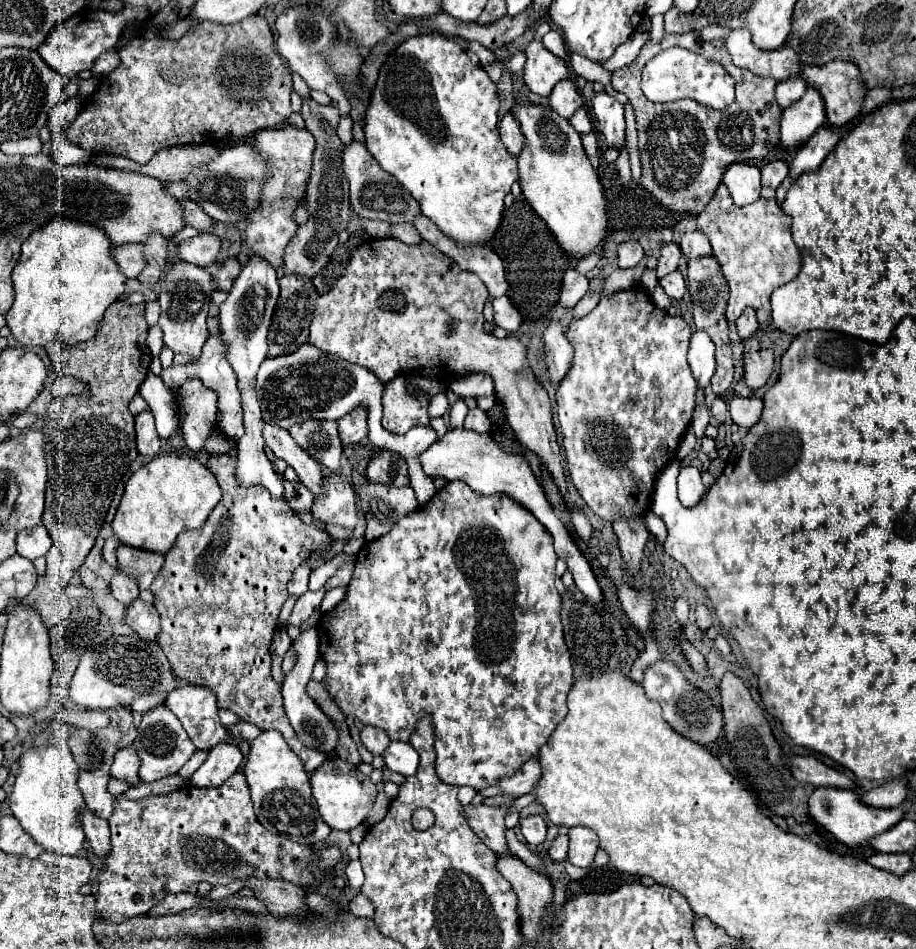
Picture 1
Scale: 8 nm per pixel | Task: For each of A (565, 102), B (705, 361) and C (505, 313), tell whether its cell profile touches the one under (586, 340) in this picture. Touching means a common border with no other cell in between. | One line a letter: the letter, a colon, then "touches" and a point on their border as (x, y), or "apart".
A: apart
B: touches (688, 363)
C: apart

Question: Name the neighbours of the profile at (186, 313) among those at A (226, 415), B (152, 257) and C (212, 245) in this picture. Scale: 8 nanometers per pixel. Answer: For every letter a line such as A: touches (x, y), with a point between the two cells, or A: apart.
A: touches (202, 347)
B: touches (164, 272)
C: touches (190, 262)

